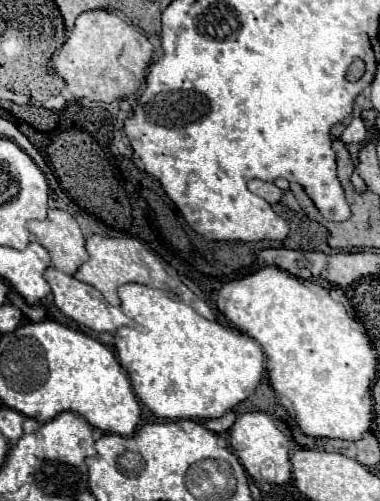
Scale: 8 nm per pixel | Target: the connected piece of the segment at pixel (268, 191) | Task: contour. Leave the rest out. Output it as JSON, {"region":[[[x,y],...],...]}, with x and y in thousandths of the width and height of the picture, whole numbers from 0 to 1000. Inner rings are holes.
{"region":[[[658,359],[653,363],[653,379],[689,391],[695,399],[705,399],[711,407],[726,407],[742,399],[747,391],[747,379],[732,375],[726,367],[705,367],[705,363],[689,363],[689,359]]]}

